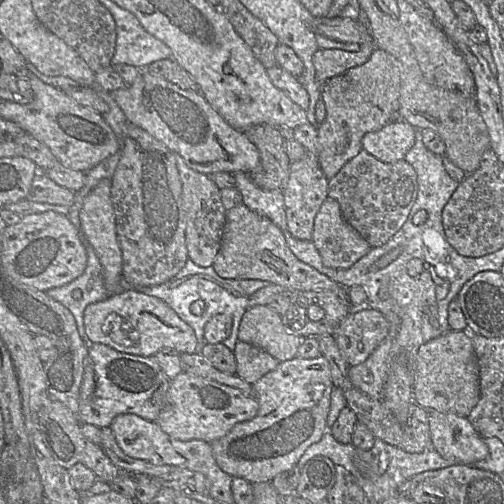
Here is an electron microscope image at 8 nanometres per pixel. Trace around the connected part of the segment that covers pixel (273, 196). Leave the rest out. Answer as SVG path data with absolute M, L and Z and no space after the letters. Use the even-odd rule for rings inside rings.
M238 171L232 174L243 203L257 214L270 219L281 230L287 229L283 190L261 189L252 181L249 173Z

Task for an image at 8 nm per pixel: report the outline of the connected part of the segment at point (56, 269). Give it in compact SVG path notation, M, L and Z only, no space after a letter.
M46 211L22 217L18 224L7 226L2 237L1 263L17 282L46 292L82 275L87 266L87 252L67 216Z

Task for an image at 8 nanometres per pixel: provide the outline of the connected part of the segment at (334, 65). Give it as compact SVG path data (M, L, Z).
M361 9L357 21L364 29L364 41L360 44L359 51L350 52L341 49L318 48L313 54L312 62L315 69L315 78L319 83L324 83L332 77L341 75L353 67L365 63L376 48L368 21Z

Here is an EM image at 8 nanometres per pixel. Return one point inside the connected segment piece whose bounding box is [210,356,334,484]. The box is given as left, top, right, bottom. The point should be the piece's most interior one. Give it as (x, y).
(294, 399)

